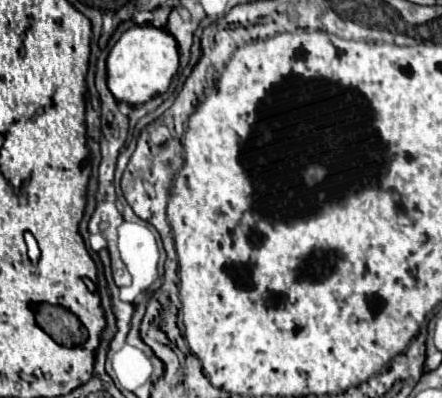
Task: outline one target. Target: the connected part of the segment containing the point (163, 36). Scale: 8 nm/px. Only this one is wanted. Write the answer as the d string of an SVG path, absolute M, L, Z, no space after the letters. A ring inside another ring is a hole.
M139 25L127 29L107 57L107 85L117 101L141 105L169 89L179 69L179 43L165 29Z

